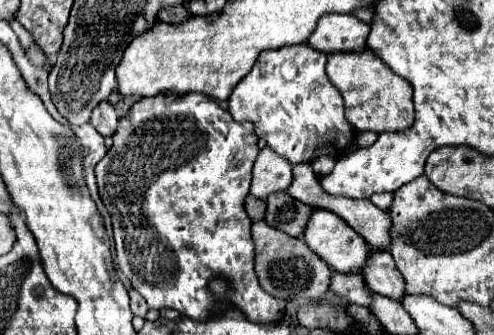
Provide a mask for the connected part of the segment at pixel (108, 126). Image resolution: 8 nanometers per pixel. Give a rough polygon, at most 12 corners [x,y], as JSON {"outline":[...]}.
{"outline":[[108,101],[92,111],[90,123],[102,137],[114,135],[116,109]]}

